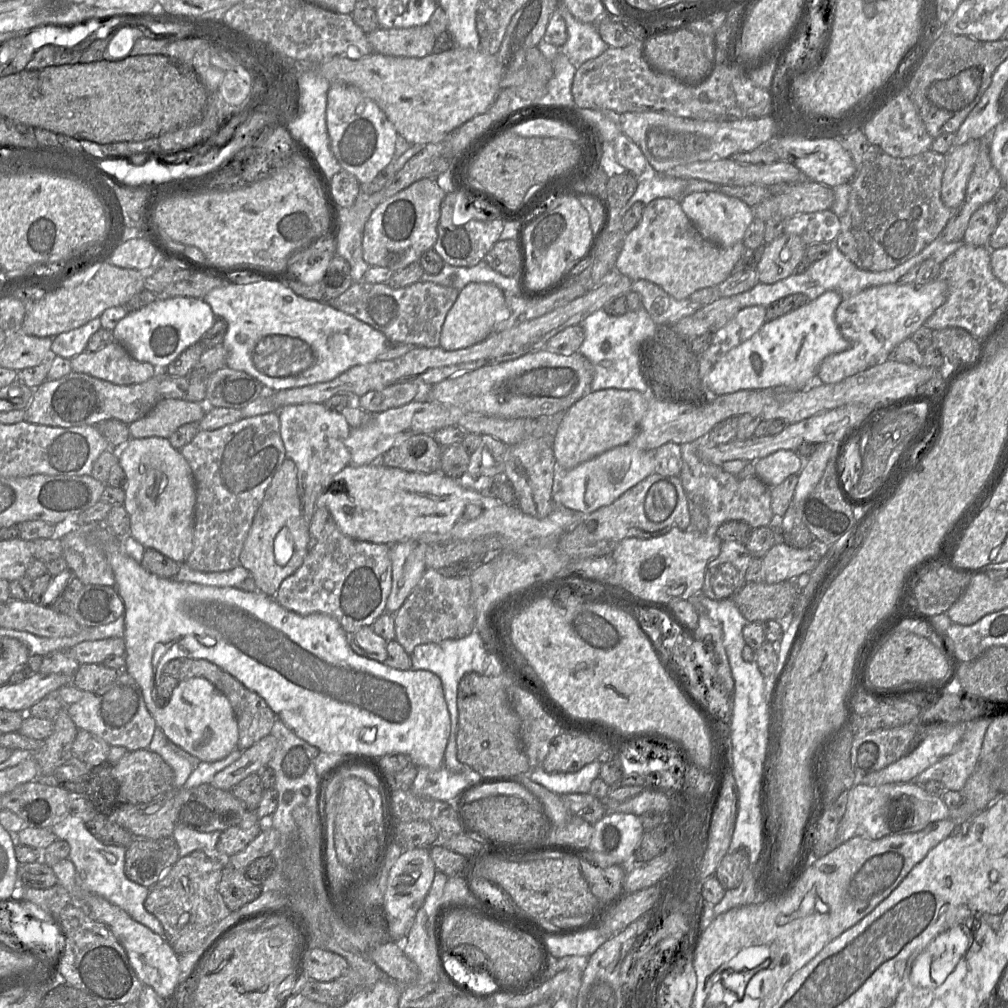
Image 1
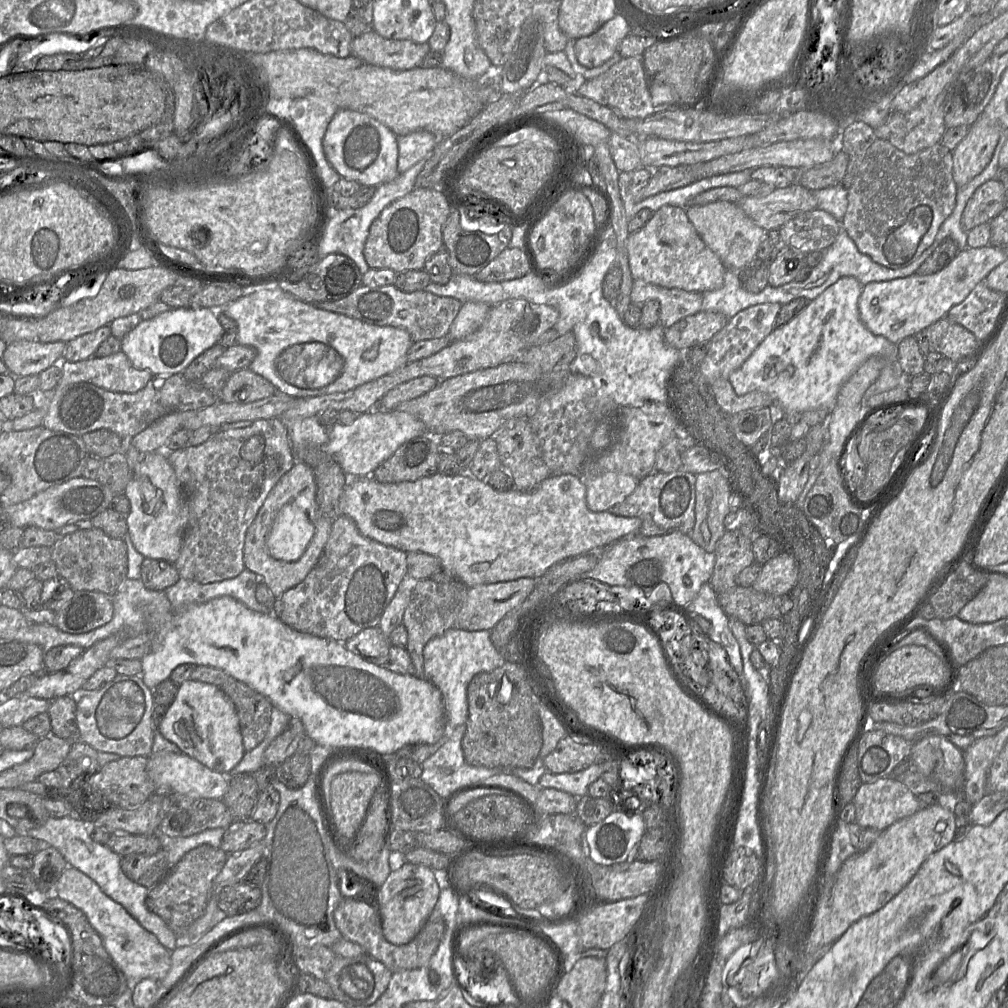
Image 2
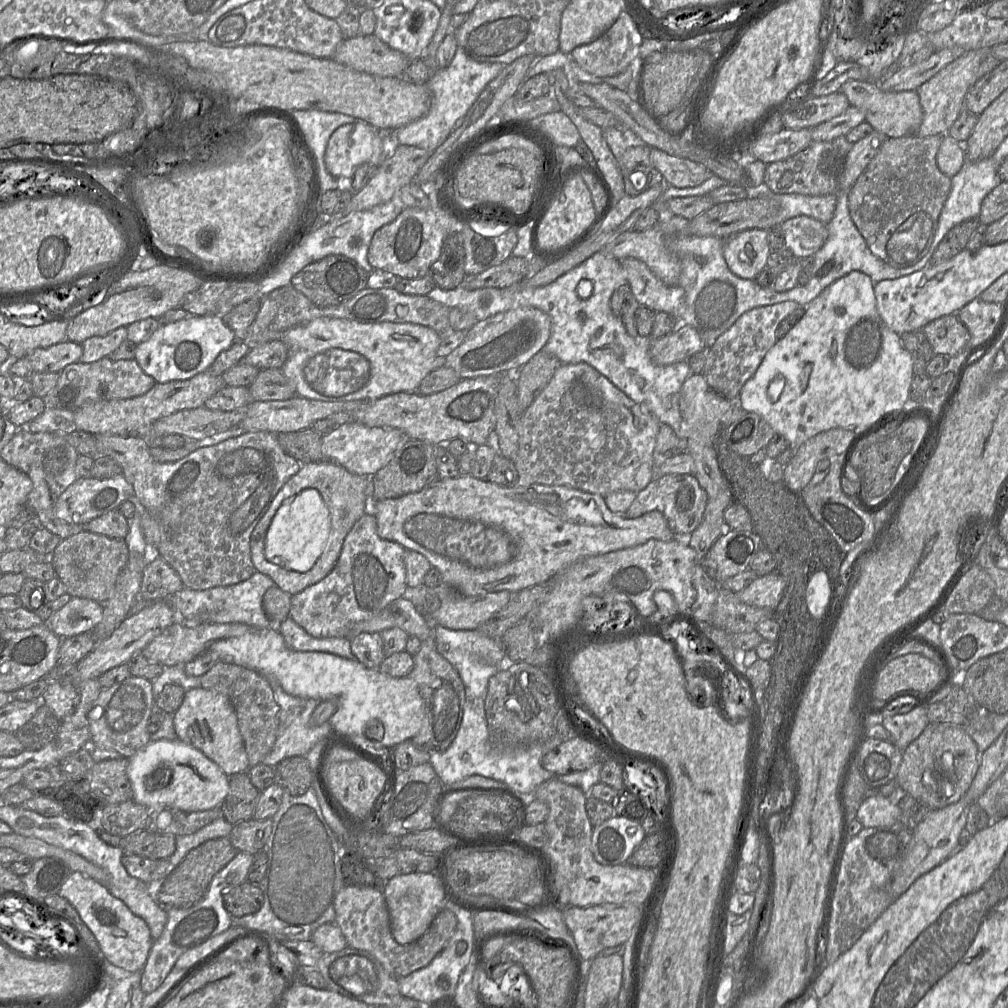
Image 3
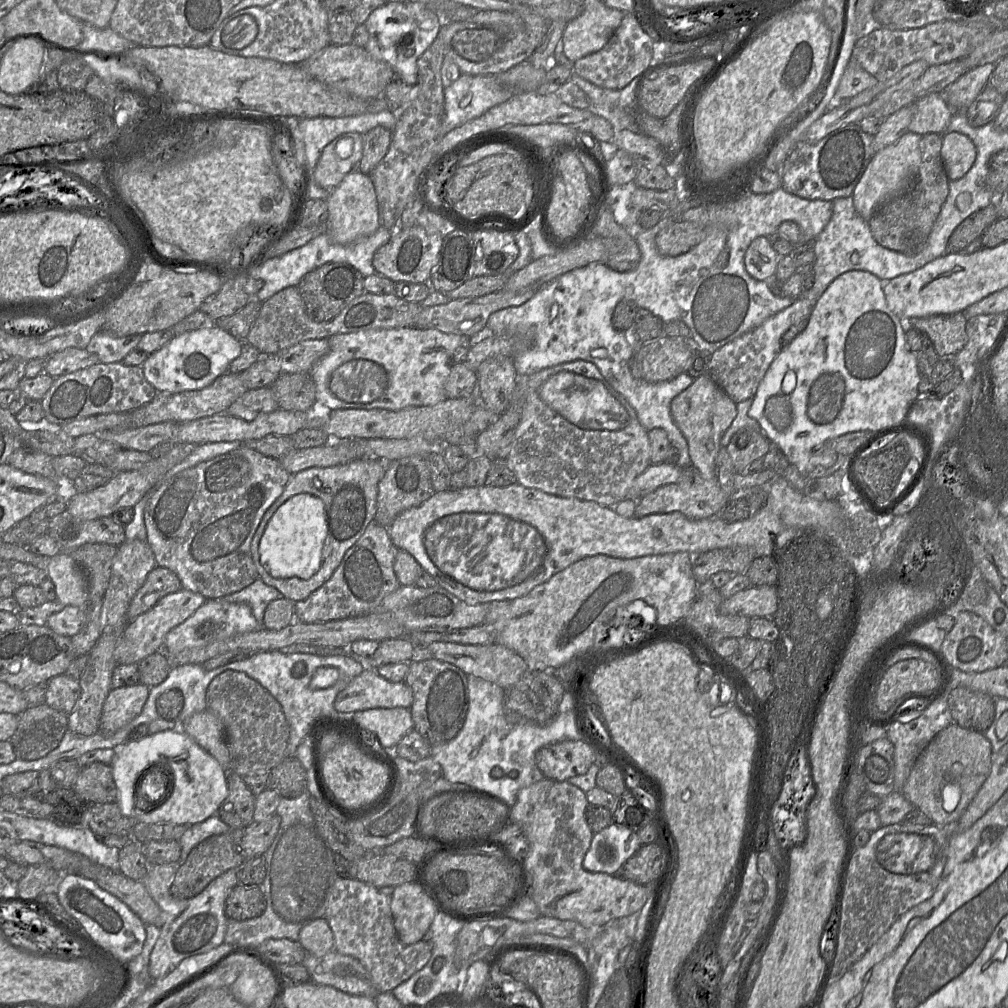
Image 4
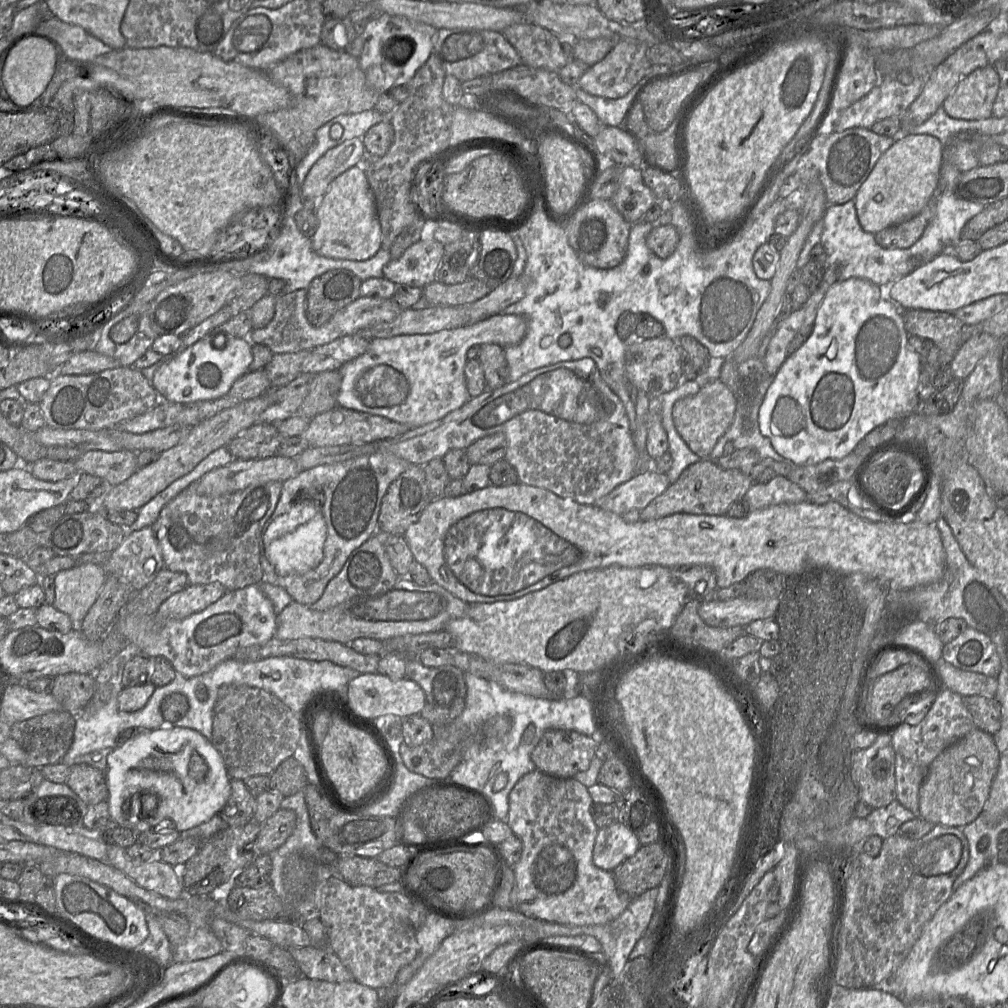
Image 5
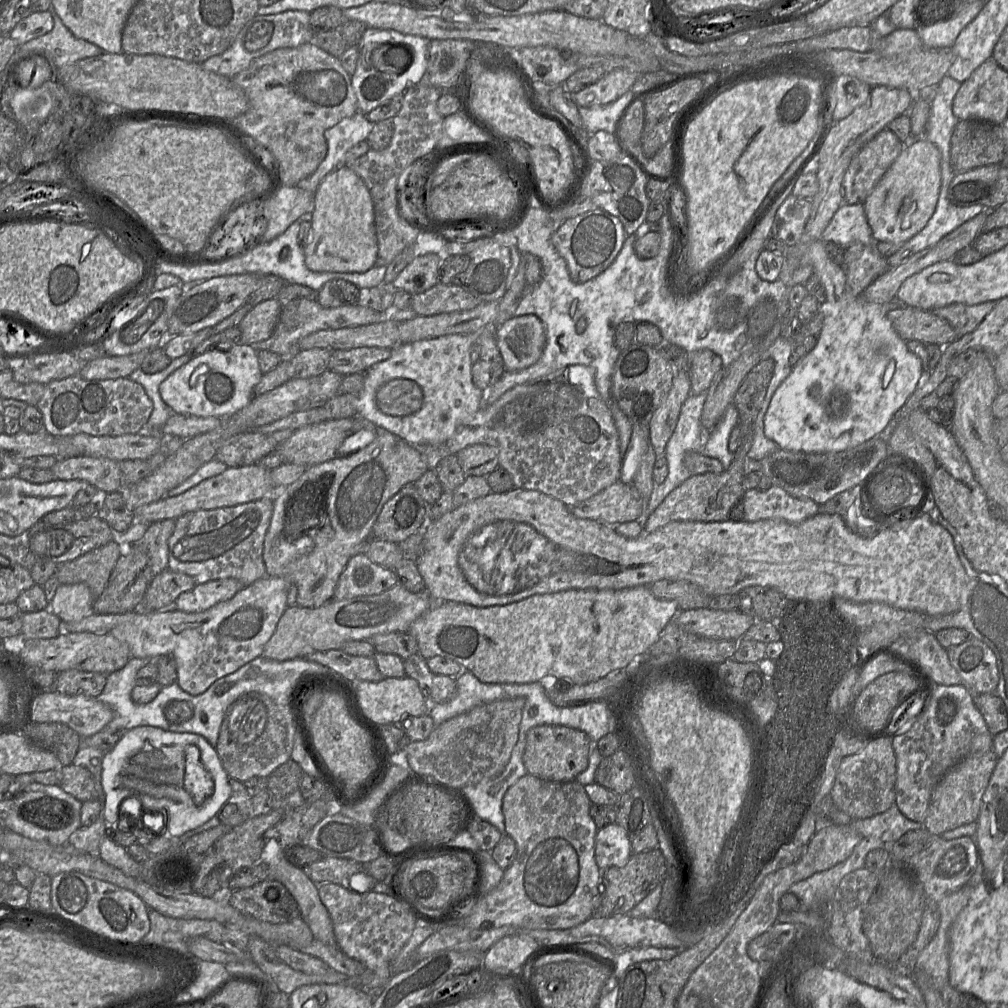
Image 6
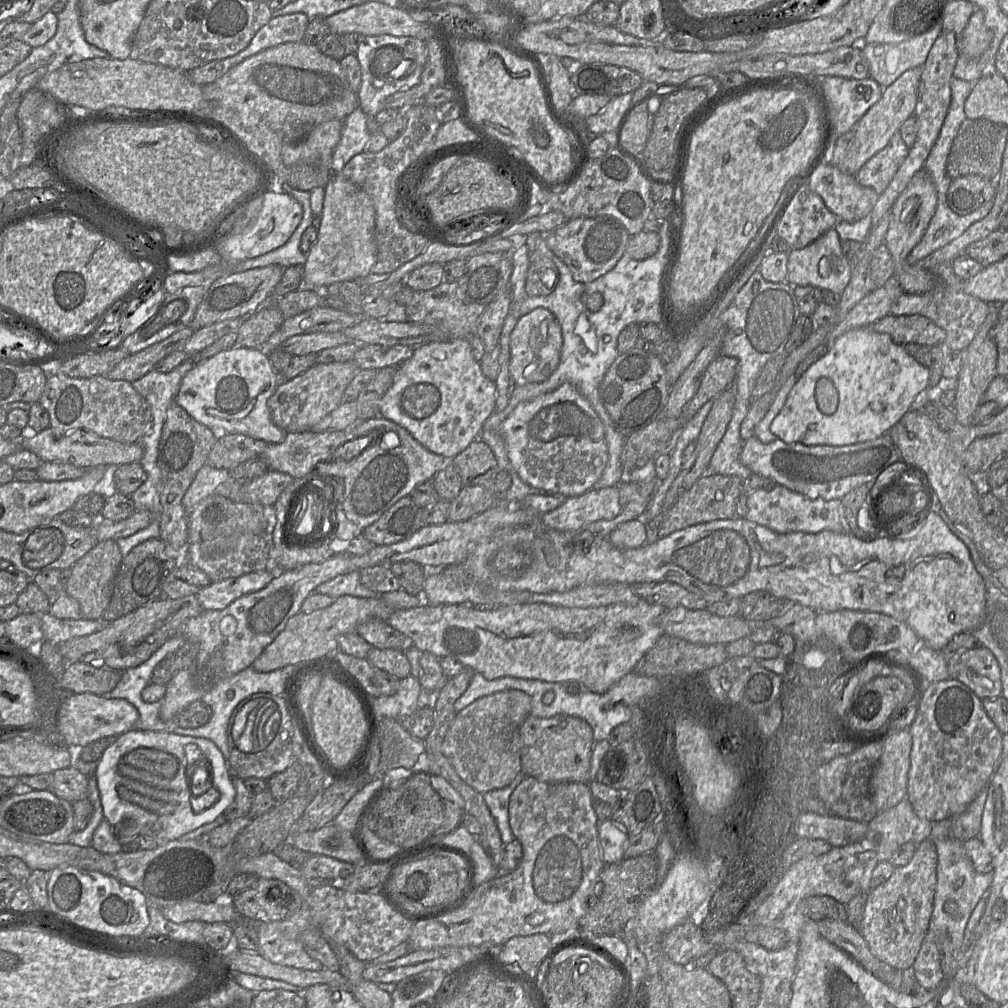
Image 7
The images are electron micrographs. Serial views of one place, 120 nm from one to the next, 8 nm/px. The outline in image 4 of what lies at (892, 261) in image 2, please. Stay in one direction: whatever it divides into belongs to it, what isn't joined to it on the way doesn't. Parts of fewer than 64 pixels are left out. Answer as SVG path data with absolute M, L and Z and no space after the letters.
M941 134L921 135L919 148L922 160L915 179L907 189L882 203L868 221L872 235L879 245L907 256L916 255L923 250L949 193L949 178L941 158L942 144Z

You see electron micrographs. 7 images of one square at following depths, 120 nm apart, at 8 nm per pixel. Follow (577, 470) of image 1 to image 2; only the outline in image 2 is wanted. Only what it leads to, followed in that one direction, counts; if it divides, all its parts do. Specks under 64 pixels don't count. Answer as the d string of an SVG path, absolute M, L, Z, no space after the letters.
M603 472L588 481L587 506L591 511L609 511L623 502L638 486L640 480L618 472Z

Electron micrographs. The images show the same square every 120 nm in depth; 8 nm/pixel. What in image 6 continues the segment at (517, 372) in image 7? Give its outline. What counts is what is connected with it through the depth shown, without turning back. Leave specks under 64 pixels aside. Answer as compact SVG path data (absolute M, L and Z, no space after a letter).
M533 314L513 317L496 328L496 341L506 371L534 365L546 345L543 322Z

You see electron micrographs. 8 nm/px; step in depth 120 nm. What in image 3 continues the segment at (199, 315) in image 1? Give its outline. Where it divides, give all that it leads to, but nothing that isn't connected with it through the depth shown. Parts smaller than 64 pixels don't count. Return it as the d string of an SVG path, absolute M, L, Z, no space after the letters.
M205 315L185 318L158 328L147 340L136 345L135 360L141 369L157 383L186 380L204 372L224 350L235 342L234 332L225 325L221 315Z

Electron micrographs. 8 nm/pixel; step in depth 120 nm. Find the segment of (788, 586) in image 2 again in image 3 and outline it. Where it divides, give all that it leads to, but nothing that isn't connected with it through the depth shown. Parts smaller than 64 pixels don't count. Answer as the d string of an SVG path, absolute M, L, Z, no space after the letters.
M777 572L758 576L752 583L738 595L746 604L775 610L785 590L785 579Z

